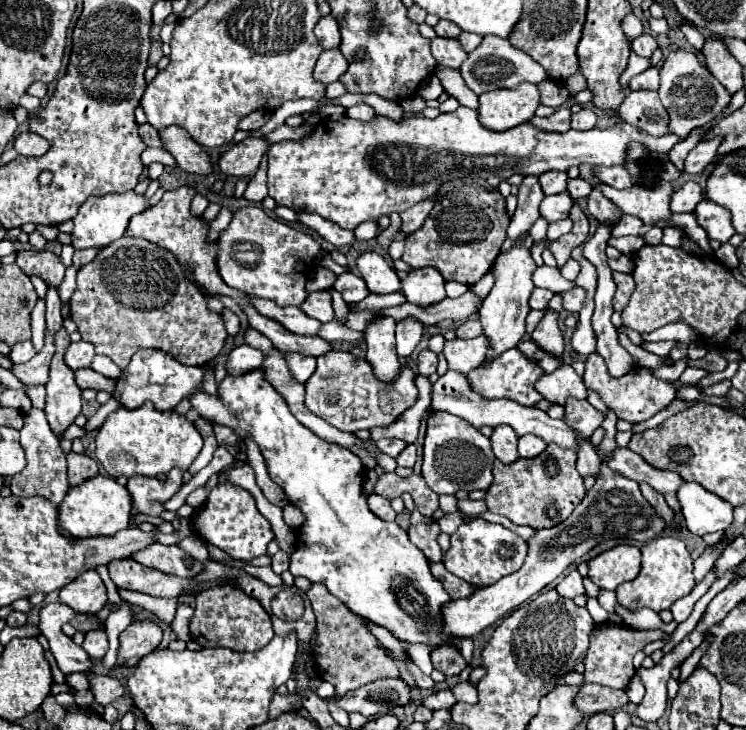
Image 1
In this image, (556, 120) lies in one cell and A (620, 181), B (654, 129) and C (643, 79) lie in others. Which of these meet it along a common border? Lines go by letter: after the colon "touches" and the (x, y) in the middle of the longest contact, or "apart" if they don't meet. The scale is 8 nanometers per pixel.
A: apart
B: apart
C: apart

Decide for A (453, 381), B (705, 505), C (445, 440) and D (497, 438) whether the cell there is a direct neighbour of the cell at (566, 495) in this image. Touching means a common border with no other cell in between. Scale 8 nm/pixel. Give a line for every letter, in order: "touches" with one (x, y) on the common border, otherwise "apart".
A: touches (562, 447)
B: apart
C: touches (491, 475)
D: touches (507, 463)

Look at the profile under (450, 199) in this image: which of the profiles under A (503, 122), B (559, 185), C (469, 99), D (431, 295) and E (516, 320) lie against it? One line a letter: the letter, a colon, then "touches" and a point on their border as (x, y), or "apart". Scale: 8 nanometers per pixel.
A: apart
B: apart
C: apart
D: touches (433, 267)
E: touches (494, 261)

